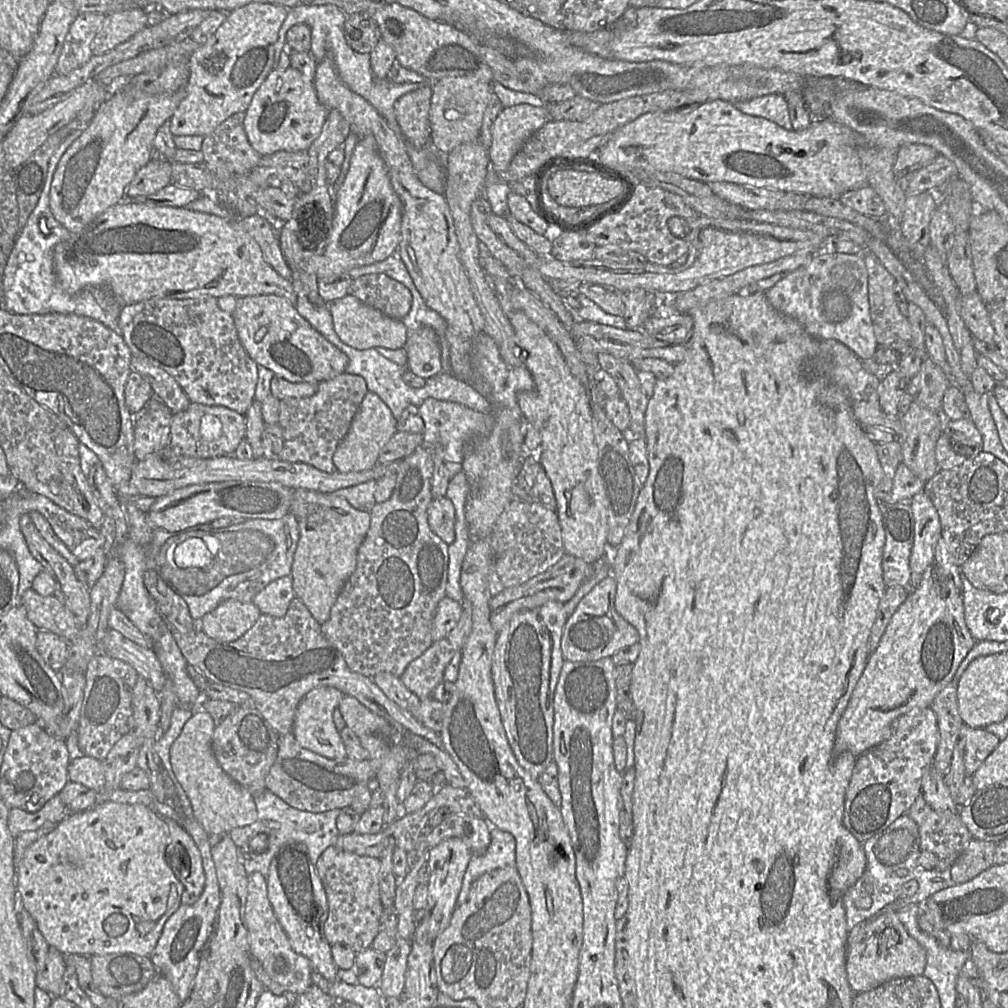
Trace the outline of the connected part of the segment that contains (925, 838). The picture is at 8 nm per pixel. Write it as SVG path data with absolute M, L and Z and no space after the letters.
M919 794L908 814L916 822L919 829L920 850L931 852L936 857L934 870L949 871L950 867L972 840L972 835L962 822L958 811L936 811Z

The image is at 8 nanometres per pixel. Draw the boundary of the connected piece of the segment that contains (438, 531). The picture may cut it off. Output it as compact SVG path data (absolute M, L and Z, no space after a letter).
M446 497L433 498L428 509L428 524L431 530L448 545L455 540L455 508Z

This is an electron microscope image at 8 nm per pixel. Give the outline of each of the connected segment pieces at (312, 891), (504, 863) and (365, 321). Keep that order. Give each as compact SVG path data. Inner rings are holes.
M302 842L283 845L270 863L266 881L268 899L294 951L308 958L313 971L336 981L339 968L332 957L332 945L323 935L328 915L327 895L307 846Z
M491 825L490 835L491 842L488 848L481 854L471 854L458 896L458 905L467 899L473 881L481 875L498 868L515 867L516 843L514 836L500 830L495 825Z
M351 294L329 304L328 309L340 340L355 349L382 347L394 350L404 347L408 341L408 327L403 319L388 316Z

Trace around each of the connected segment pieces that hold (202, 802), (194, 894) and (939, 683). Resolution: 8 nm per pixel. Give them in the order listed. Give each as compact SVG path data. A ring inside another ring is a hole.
M206 711L196 712L183 726L170 749L172 770L187 794L194 818L210 834L228 833L257 821L257 808L251 793L219 765L212 749L216 724Z
M163 817L163 819L170 834L165 850L165 860L183 884L182 904L193 904L202 894L205 885L200 851L193 838L179 822L169 817Z
M933 564L918 586L891 617L879 644L868 657L849 702L839 720L835 755L850 752L855 757L889 738L894 722L913 710L930 707L936 695L953 677L976 644L964 618L962 593L950 576Z

